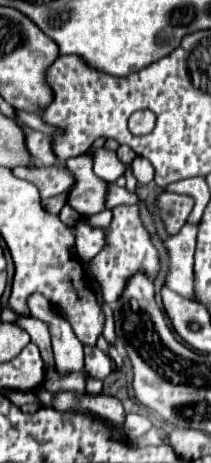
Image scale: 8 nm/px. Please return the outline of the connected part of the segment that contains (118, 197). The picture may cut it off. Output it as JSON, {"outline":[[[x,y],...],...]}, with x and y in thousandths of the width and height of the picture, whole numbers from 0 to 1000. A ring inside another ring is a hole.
{"outline":[[[521,395],[521,400],[512,400],[512,430],[502,430],[502,447],[512,447],[512,451],[583,441],[588,434],[592,441],[630,443],[659,432],[654,417],[626,417],[626,413],[588,408],[588,404],[559,404],[550,395]]]}

